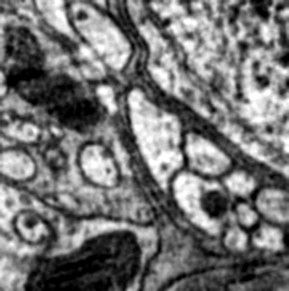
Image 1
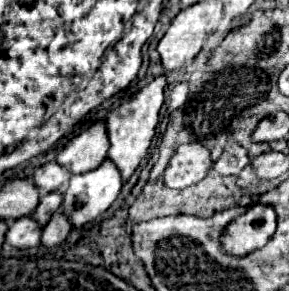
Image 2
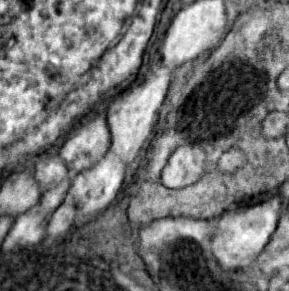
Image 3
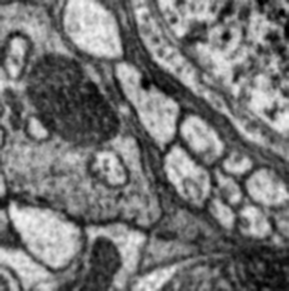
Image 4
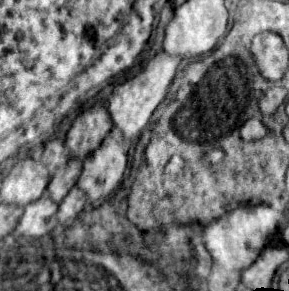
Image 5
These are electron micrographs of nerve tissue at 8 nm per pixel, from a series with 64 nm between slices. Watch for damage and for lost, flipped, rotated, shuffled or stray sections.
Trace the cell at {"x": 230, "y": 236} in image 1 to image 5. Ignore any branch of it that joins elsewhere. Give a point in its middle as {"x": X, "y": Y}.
{"x": 74, "y": 203}

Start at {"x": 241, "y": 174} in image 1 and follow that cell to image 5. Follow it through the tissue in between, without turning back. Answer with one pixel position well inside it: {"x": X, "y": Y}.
{"x": 55, "y": 155}

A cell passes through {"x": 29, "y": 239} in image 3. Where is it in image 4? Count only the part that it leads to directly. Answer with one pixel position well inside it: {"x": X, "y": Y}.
{"x": 253, "y": 224}

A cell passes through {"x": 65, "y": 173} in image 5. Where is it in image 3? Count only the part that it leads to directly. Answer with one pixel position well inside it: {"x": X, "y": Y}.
{"x": 58, "y": 194}

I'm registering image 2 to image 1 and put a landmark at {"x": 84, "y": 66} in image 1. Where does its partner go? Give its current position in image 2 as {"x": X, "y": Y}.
{"x": 204, "y": 66}

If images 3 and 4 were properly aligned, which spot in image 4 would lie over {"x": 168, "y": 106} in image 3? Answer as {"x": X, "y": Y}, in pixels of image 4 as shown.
{"x": 120, "y": 106}

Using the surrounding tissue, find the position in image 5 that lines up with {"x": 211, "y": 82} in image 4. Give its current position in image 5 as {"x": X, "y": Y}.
{"x": 77, "y": 82}

